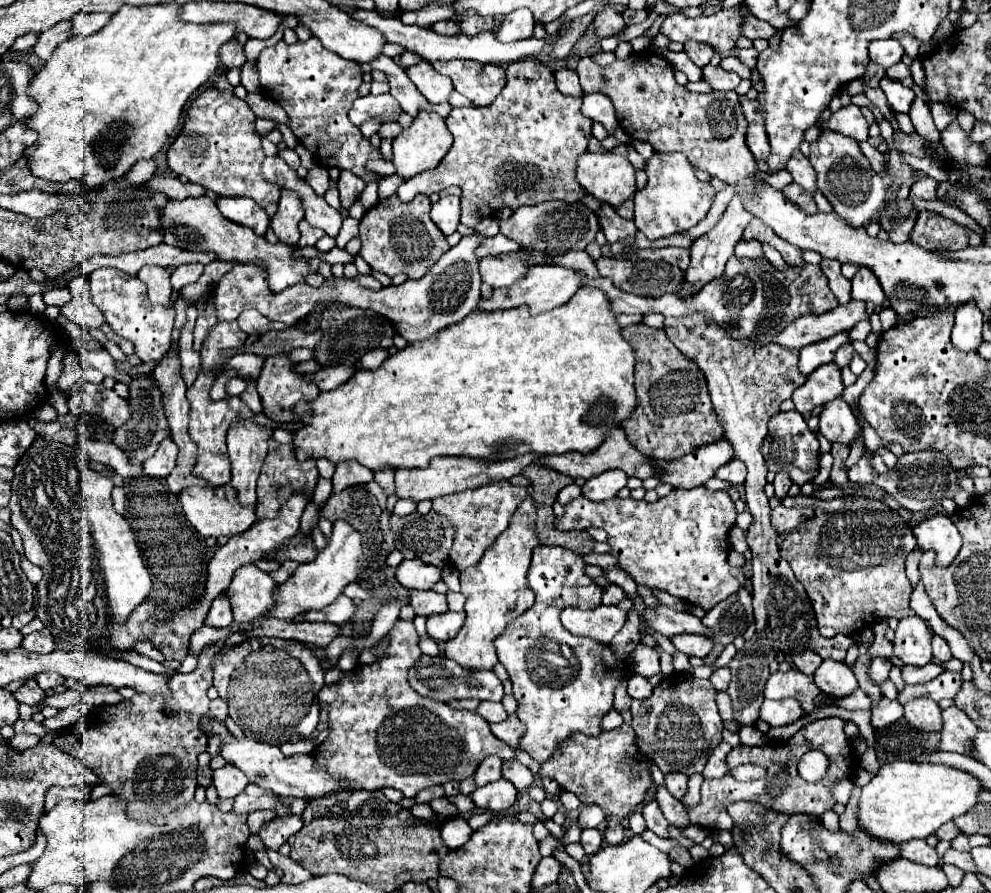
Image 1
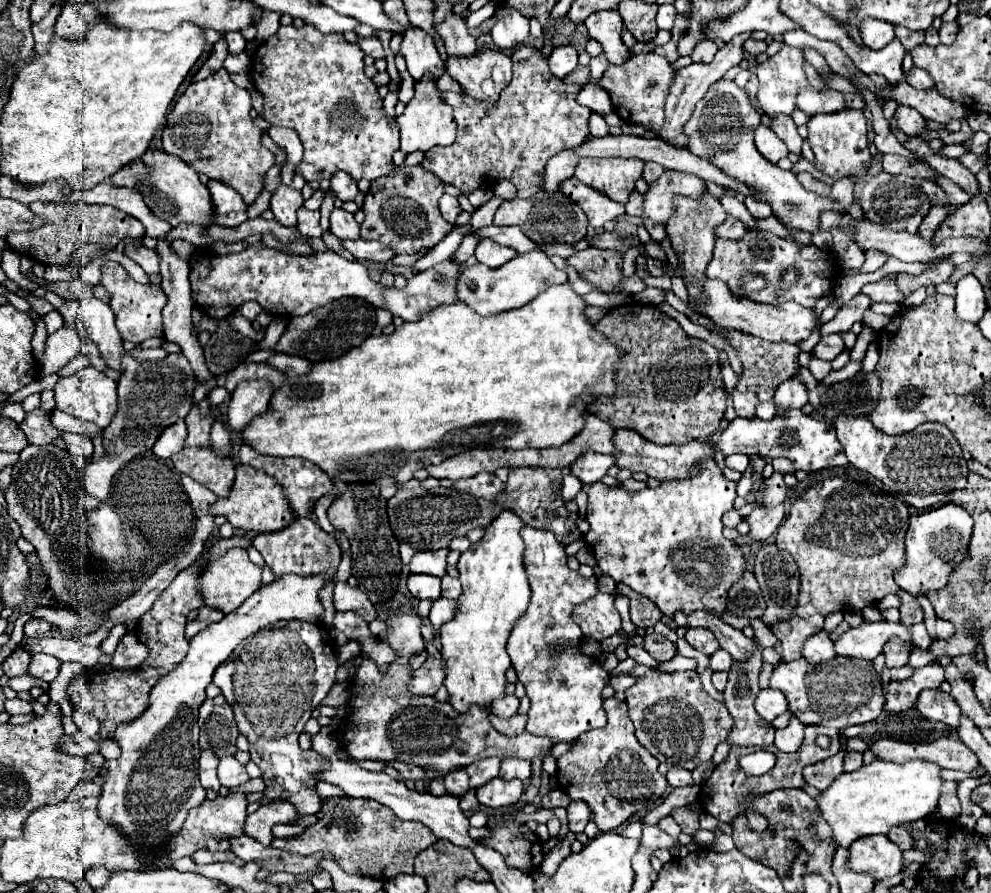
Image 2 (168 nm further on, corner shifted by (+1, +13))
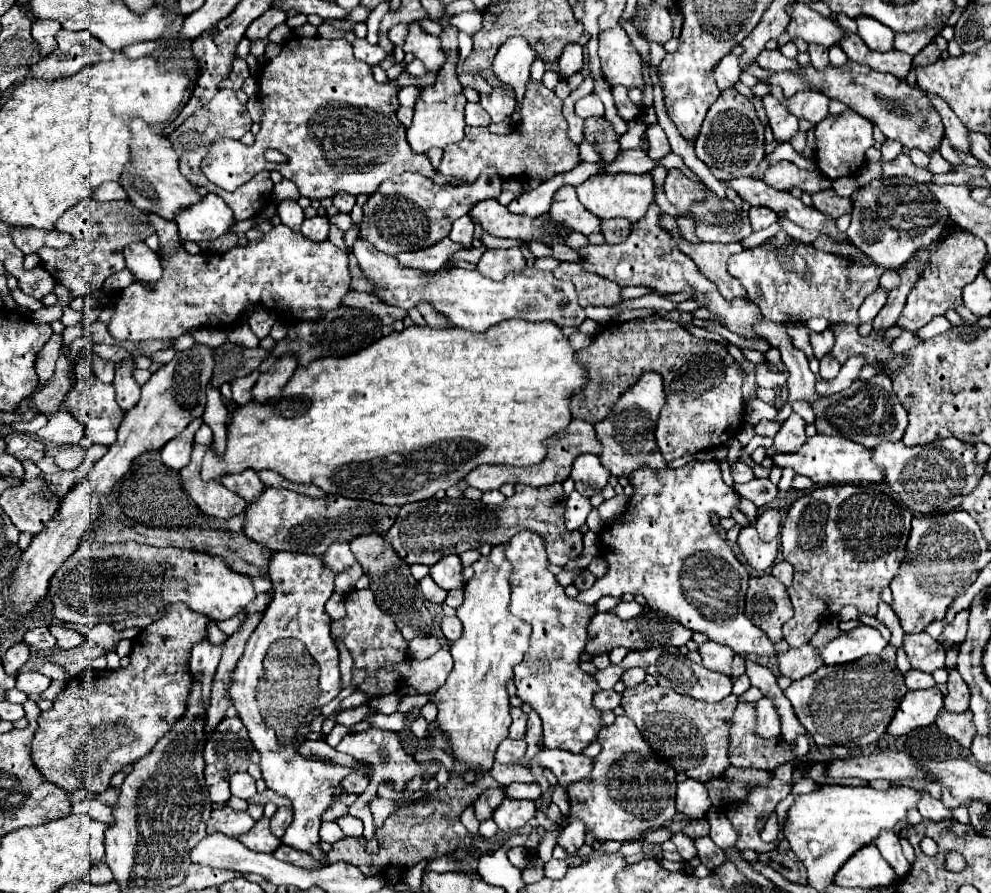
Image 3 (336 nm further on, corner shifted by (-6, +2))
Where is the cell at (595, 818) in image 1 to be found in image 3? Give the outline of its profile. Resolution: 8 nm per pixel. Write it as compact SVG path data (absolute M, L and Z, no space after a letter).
M575 819L563 829L557 845L561 845L567 851L567 855L575 855L575 851L583 845L583 839L585 839L585 827L583 823L579 823L579 819Z

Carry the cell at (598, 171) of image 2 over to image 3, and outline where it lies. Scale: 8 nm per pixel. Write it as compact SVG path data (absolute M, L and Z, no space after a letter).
M609 173L609 175L593 175L577 189L577 197L587 211L597 215L599 219L615 219L623 217L631 223L643 219L649 203L653 201L653 177L649 173L633 175L633 173Z

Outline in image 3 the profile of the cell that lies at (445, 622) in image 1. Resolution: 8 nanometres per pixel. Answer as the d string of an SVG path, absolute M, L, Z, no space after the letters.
M445 617L441 629L443 629L443 635L449 641L457 641L461 637L461 633L463 633L463 625L461 625L461 621L457 617Z

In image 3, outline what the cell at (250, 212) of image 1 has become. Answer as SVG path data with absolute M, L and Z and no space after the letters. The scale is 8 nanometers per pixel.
M205 195L191 207L185 207L175 215L179 237L183 241L201 241L217 239L229 233L229 227L235 223L231 209L223 203L219 195Z

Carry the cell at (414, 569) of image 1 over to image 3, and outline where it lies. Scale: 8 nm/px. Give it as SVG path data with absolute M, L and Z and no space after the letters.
M447 555L447 559L441 559L439 563L435 563L435 567L431 567L431 573L429 575L445 591L463 589L465 587L463 565L461 565L459 555Z

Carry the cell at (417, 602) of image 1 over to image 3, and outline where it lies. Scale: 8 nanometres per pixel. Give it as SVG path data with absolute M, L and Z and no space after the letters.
M429 575L427 577L423 577L421 581L419 581L419 585L421 585L421 591L423 591L423 595L429 599L429 601L433 601L433 603L443 603L445 601L445 597L447 597L447 591L445 589L441 589Z

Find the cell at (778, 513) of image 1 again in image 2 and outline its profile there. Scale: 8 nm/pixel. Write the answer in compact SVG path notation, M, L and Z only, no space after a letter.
M784 504L770 506L770 508L766 508L766 506L754 508L752 514L746 518L746 522L750 524L750 536L760 542L770 538L776 532L776 528L782 524L784 516L786 516Z

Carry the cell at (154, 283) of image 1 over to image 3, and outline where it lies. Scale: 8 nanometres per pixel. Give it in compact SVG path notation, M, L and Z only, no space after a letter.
M131 243L123 249L127 269L139 281L155 281L163 275L163 267L159 263L157 253L153 253L145 243Z

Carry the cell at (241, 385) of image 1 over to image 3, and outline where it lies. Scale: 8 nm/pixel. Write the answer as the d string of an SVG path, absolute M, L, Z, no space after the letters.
M203 424L195 433L194 444L210 445L213 441L213 434L211 428Z

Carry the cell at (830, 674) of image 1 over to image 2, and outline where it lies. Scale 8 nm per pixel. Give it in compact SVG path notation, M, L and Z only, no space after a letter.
M816 634L812 638L806 640L806 646L804 646L804 658L810 662L810 664L822 664L822 662L828 662L836 656L834 652L834 642L824 634Z

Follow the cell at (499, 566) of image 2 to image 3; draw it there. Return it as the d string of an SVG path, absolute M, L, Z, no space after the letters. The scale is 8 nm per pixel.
M503 545L491 549L491 555L479 559L475 565L473 579L465 585L465 601L457 609L457 617L463 623L463 637L451 645L455 667L447 683L435 691L433 703L437 705L437 727L449 739L451 755L467 763L463 779L475 783L477 769L489 771L497 745L507 737L511 715L509 695L505 683L513 675L513 667L521 663L529 649L531 629L521 619L507 615L509 603L509 573L511 563L503 555Z

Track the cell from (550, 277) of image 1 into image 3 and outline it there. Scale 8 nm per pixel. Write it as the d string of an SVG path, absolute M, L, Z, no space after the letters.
M357 239L353 253L359 261L363 275L373 283L373 293L393 307L409 311L419 303L427 301L437 313L445 315L453 327L463 327L469 331L487 331L509 317L521 317L525 321L553 321L559 327L577 327L585 321L585 309L579 307L577 291L568 281L555 279L551 271L537 271L535 267L525 267L519 275L509 275L503 283L495 283L479 271L467 269L439 269L439 271L421 271L403 267L397 257L385 255Z

